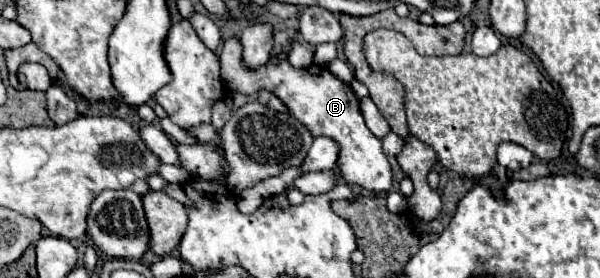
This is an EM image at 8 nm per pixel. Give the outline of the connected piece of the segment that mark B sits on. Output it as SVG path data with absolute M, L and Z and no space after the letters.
M229 37L223 41L223 51L219 55L219 61L221 61L221 79L227 83L227 87L237 89L243 95L253 95L261 89L271 91L287 105L289 113L297 117L315 137L327 135L341 145L337 165L339 165L339 175L347 183L377 193L391 189L391 165L381 149L381 141L367 129L359 113L359 99L353 93L351 85L337 79L323 65L309 65L305 69L295 69L289 63L285 51L269 59L265 65L249 69L241 59L243 57L241 51L243 45L237 37Z

